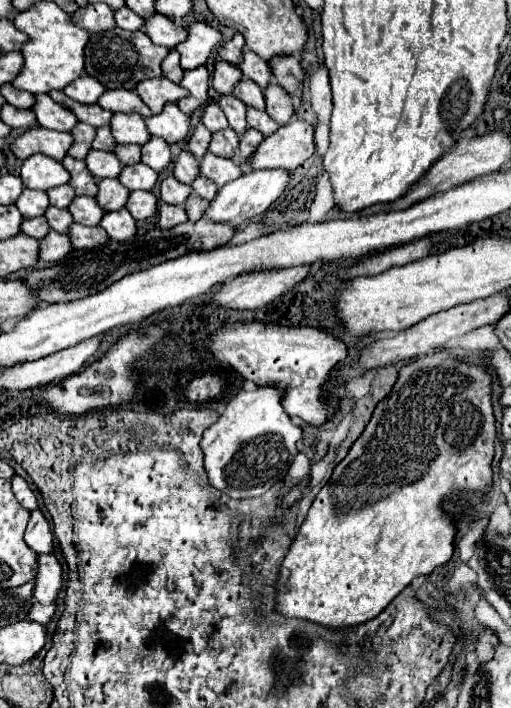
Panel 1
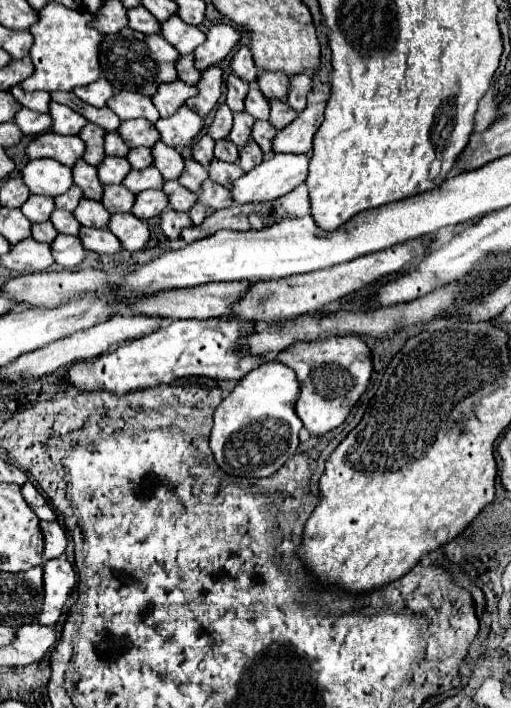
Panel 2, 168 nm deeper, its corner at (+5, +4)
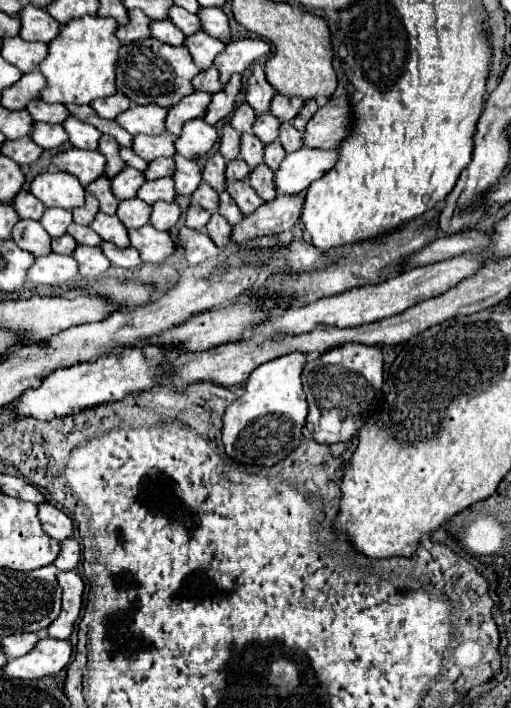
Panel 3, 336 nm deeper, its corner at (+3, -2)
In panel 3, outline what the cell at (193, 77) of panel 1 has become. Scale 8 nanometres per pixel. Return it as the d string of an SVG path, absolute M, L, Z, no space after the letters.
M233 74L229 78L227 84L223 84L223 90L213 94L211 96L211 102L205 110L205 116L203 120L211 126L215 126L221 118L225 118L231 110L233 110L233 104L235 104L235 96L239 94L239 88L241 88L241 76L239 74Z

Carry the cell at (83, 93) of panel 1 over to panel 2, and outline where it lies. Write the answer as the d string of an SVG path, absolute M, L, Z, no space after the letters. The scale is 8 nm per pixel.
M105 78L97 80L97 82L89 84L89 86L79 86L79 88L75 88L73 92L75 92L83 102L87 102L87 104L91 104L91 106L95 106L95 108L103 108L105 102L115 94L115 92L113 92L113 86L111 86Z

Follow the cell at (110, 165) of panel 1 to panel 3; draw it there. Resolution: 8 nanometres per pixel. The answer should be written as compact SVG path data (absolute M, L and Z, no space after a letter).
M123 168L113 180L111 180L111 188L113 188L113 194L117 194L119 200L125 200L125 198L133 198L137 194L137 188L141 186L143 182L143 174L135 168Z

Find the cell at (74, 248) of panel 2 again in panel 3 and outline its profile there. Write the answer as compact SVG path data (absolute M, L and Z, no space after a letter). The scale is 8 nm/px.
M77 246L73 258L79 266L85 266L85 276L99 276L111 266L111 262L97 246Z

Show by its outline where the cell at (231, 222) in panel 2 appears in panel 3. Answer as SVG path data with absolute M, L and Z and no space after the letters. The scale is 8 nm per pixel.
M303 194L297 196L277 196L261 204L255 212L243 216L239 224L231 226L231 242L247 242L261 236L279 236L285 230L291 230L303 206Z

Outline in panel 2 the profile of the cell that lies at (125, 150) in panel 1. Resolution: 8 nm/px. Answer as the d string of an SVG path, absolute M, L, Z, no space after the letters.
M133 148L129 154L127 154L127 160L131 162L131 166L135 170L143 170L147 166L153 164L151 160L151 150L149 148Z

